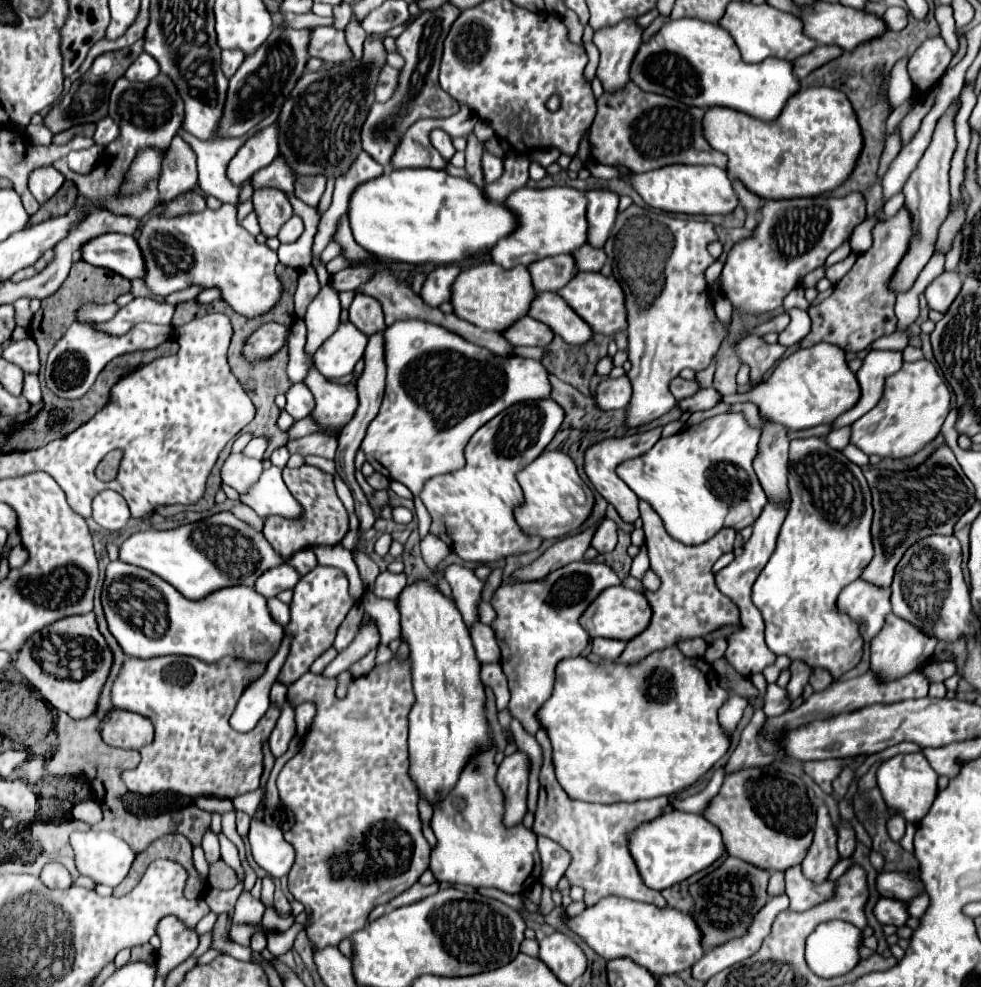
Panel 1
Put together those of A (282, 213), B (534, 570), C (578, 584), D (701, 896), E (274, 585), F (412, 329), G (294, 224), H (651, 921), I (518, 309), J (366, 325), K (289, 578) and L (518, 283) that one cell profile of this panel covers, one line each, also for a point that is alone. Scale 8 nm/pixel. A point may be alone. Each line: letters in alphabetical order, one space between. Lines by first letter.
A
B
C
D
E K
F
G
H
I L
J

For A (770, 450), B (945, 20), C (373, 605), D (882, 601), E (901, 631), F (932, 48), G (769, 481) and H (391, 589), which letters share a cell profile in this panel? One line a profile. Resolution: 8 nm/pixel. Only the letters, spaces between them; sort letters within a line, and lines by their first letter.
A G
B
C
D
E
F
H

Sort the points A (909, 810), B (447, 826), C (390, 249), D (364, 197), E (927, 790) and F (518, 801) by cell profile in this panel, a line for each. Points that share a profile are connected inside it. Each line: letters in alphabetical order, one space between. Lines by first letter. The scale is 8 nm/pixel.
A E
B
C D
F

